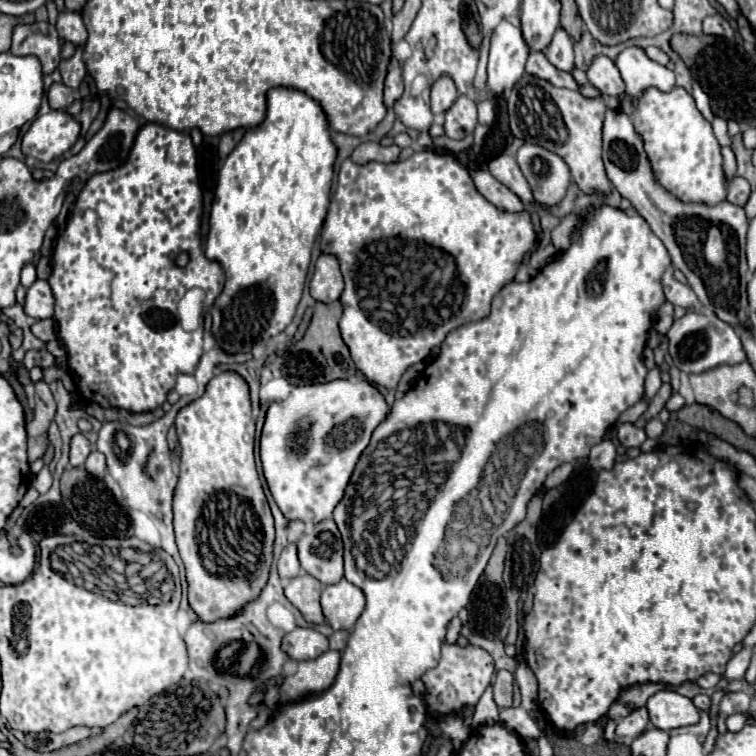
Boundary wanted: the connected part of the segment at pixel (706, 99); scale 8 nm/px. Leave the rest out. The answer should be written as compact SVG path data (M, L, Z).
M694 80L692 96L695 100L698 110L710 123L713 121L714 115L710 106L710 97L704 92L700 84Z

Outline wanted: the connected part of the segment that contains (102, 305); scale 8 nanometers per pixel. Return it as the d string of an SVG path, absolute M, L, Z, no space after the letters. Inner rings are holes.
M154 122L142 124L142 128L138 130L138 136L134 138L134 148L130 150L130 156L126 158L126 162L120 164L116 170L96 172L84 184L68 220L58 230L58 240L56 240L54 256L52 256L52 274L48 278L52 292L54 292L54 298L56 298L54 320L58 322L58 340L68 354L70 370L74 372L76 378L80 378L80 380L76 380L76 384L78 384L78 392L82 398L96 402L104 408L126 408L130 412L148 412L148 410L154 410L166 402L166 394L174 388L176 376L180 372L192 374L194 368L198 366L198 360L202 356L204 328L198 328L194 332L184 332L176 320L176 306L188 288L198 286L198 288L206 290L206 300L216 300L220 296L222 284L224 284L222 266L214 260L208 260L204 250L202 250L200 216L202 216L202 190L200 190L200 182L198 182L196 150L194 150L192 138L188 132L176 132L176 130L170 130L162 124L154 124ZM180 252L190 254L190 262L184 268L178 268L174 262Z

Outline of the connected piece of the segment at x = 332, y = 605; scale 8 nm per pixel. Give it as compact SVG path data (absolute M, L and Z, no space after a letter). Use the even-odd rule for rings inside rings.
M344 578L338 584L326 586L322 590L322 610L328 624L334 630L352 630L364 610L364 600L362 590Z

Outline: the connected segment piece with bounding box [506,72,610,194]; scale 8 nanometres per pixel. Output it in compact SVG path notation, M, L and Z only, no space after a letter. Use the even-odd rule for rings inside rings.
M524 72L522 80L518 80L510 92L506 92L506 102L510 130L516 138L558 154L570 166L572 178L582 192L610 192L610 180L602 164L602 122L608 110L602 96L586 98L580 92L556 88L546 80L538 80L538 76Z

